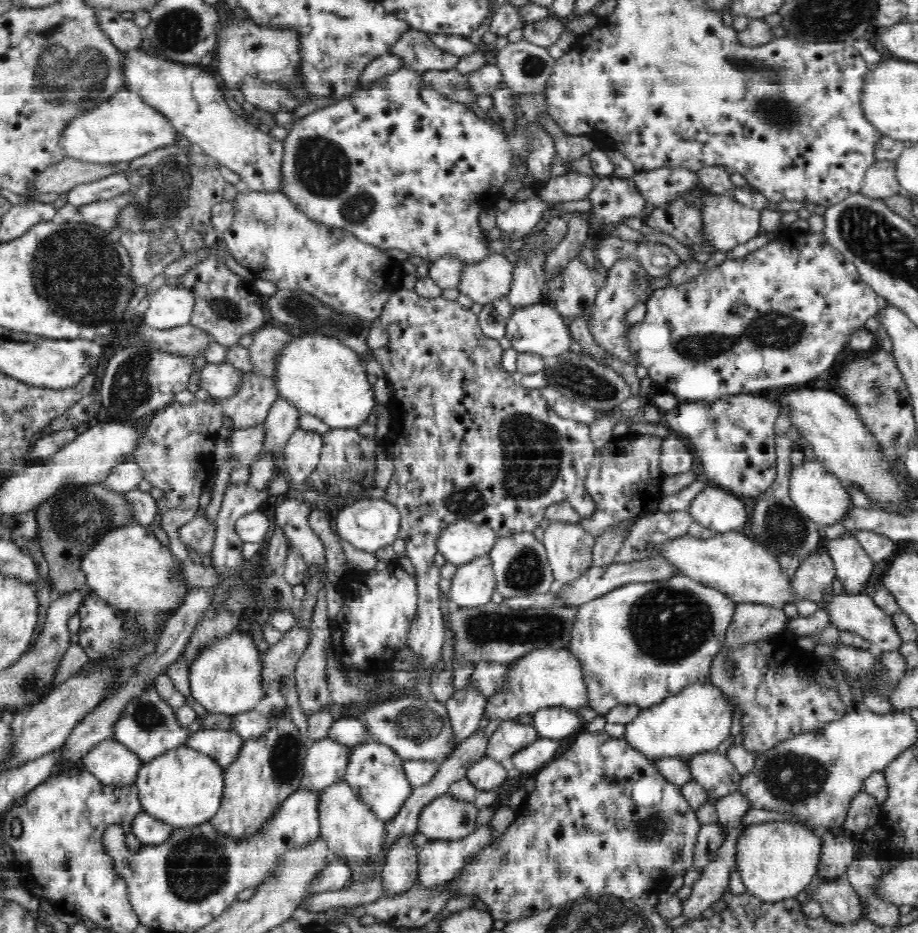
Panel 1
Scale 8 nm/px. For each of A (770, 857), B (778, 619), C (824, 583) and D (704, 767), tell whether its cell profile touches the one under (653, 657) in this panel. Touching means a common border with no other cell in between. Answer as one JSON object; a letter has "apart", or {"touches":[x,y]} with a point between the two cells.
{"A":"apart","B":{"touches":[729,625]},"C":"apart","D":"apart"}

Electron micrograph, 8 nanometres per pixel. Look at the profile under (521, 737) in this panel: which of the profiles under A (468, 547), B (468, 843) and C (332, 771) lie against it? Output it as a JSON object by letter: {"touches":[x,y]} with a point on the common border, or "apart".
{"A":"apart","B":"apart","C":"apart"}

